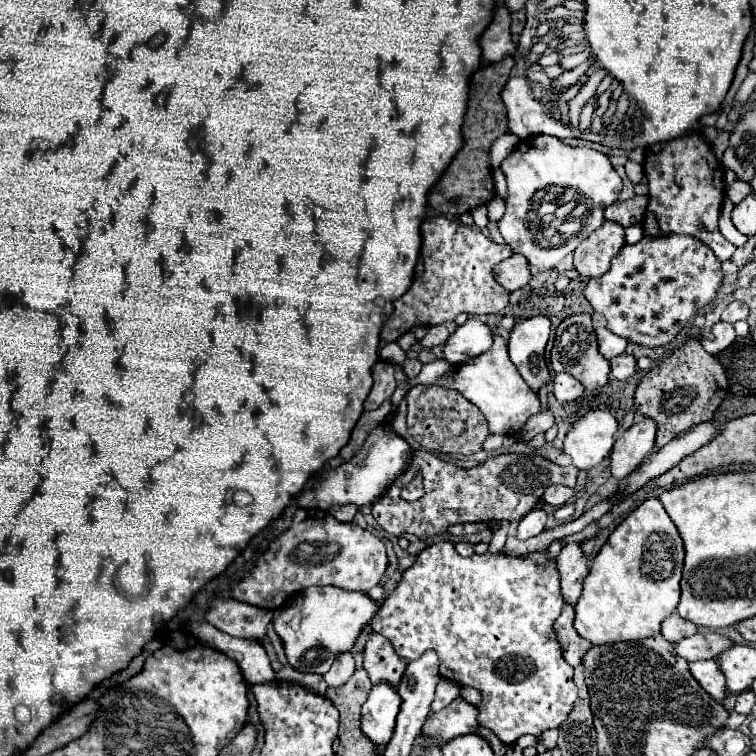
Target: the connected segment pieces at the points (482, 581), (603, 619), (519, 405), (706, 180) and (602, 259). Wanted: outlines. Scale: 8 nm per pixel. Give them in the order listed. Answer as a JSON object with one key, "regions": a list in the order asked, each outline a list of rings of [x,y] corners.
{"regions":[[[[439,540],[419,552],[413,566],[403,572],[397,588],[383,600],[381,610],[371,618],[369,626],[373,632],[385,636],[397,656],[407,662],[421,658],[427,650],[437,652],[441,678],[477,688],[481,692],[481,702],[475,706],[479,710],[479,726],[489,728],[501,742],[511,746],[523,734],[541,736],[543,730],[557,728],[577,700],[573,668],[563,660],[553,632],[553,622],[561,610],[563,598],[557,568],[547,558],[547,552],[519,558],[487,552],[463,558],[457,554],[453,542]]],[[[647,498],[611,532],[599,554],[593,558],[589,574],[583,580],[581,598],[575,604],[575,630],[591,644],[639,640],[659,634],[661,622],[675,612],[679,602],[683,556],[685,550],[677,526],[665,512],[659,498]]],[[[493,332],[493,344],[485,354],[473,356],[453,368],[453,372],[441,376],[437,386],[459,392],[471,404],[475,404],[489,424],[491,434],[517,434],[521,426],[539,412],[537,394],[525,384],[513,362],[507,354],[507,340],[503,340],[497,332]]],[[[689,132],[681,138],[649,146],[645,150],[643,170],[649,188],[649,204],[641,224],[643,236],[657,238],[669,234],[689,234],[707,244],[719,262],[729,260],[737,248],[717,230],[717,220],[725,198],[725,168],[715,158],[705,136],[701,132]]],[[[605,222],[575,248],[575,270],[587,278],[599,278],[609,270],[615,254],[625,246],[625,230],[617,222]]]]}

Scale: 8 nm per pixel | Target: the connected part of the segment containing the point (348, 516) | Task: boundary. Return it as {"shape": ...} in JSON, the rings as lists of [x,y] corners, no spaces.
{"shape":[[[335,506],[333,510],[329,510],[329,514],[333,514],[341,522],[351,522],[357,514],[357,506]]]}

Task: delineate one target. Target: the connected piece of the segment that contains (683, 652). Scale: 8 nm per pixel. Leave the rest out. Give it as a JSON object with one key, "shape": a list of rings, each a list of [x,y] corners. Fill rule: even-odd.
{"shape":[[[697,632],[697,634],[687,636],[681,642],[673,644],[675,652],[681,658],[685,658],[687,662],[715,658],[717,654],[721,654],[721,650],[727,650],[729,646],[733,646],[733,642],[715,632]]]}

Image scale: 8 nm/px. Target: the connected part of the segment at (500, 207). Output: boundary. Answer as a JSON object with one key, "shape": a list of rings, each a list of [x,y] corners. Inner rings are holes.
{"shape":[[[495,196],[493,200],[487,202],[487,216],[489,216],[489,222],[497,222],[503,212],[505,212],[505,202],[503,202],[501,196]]]}

